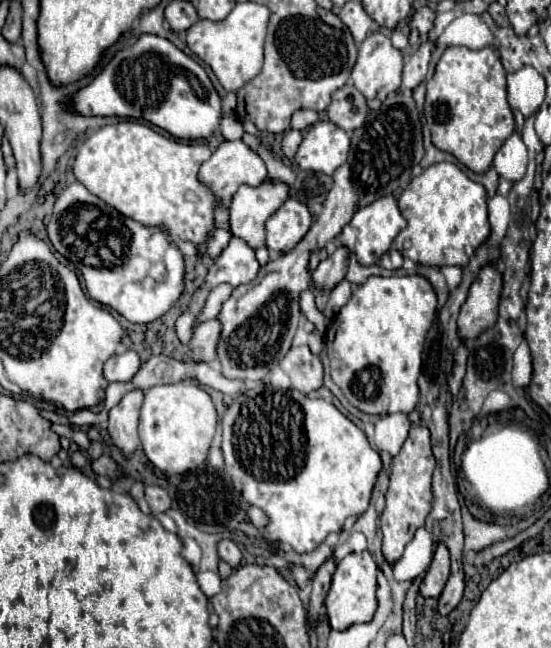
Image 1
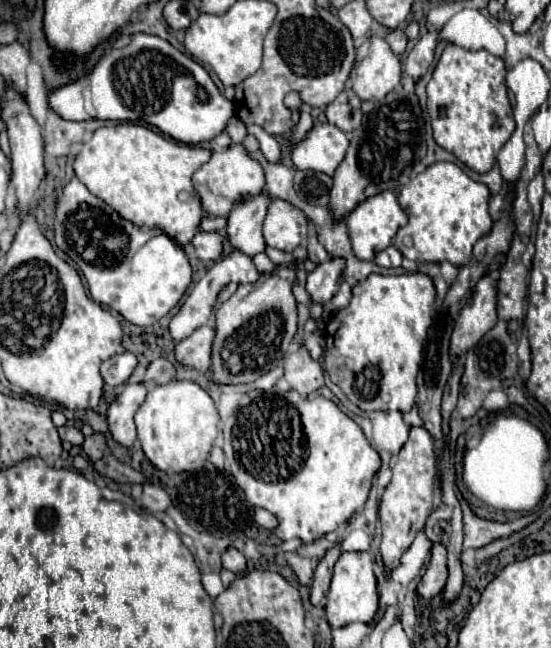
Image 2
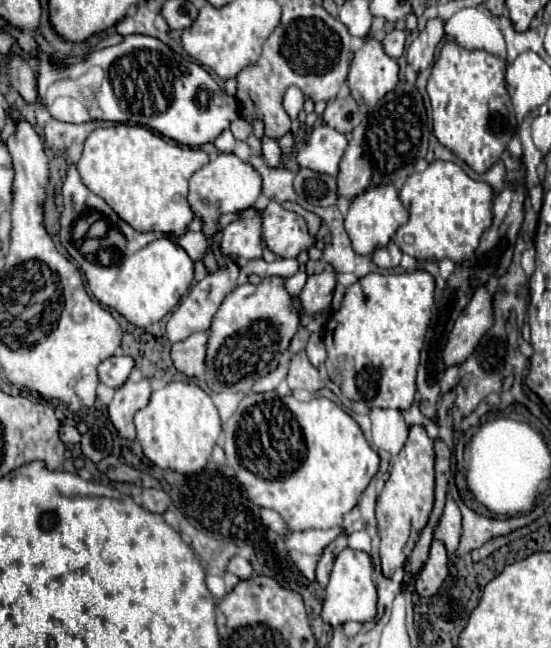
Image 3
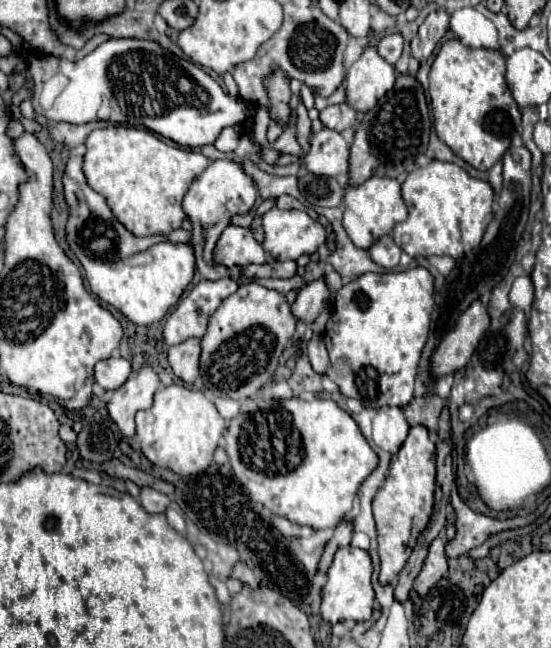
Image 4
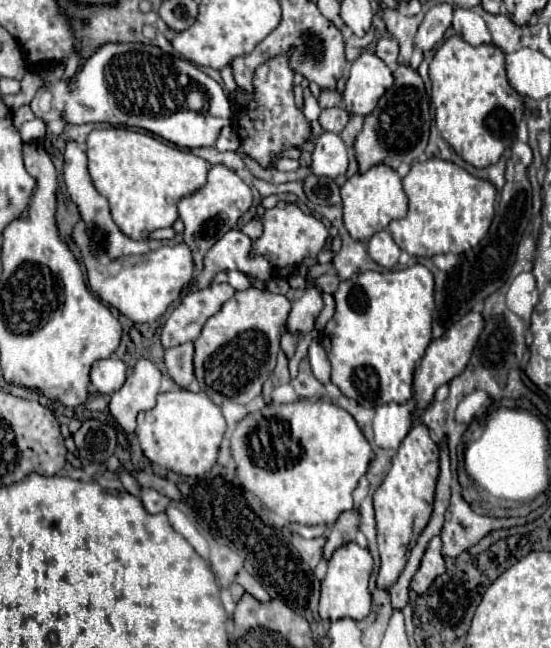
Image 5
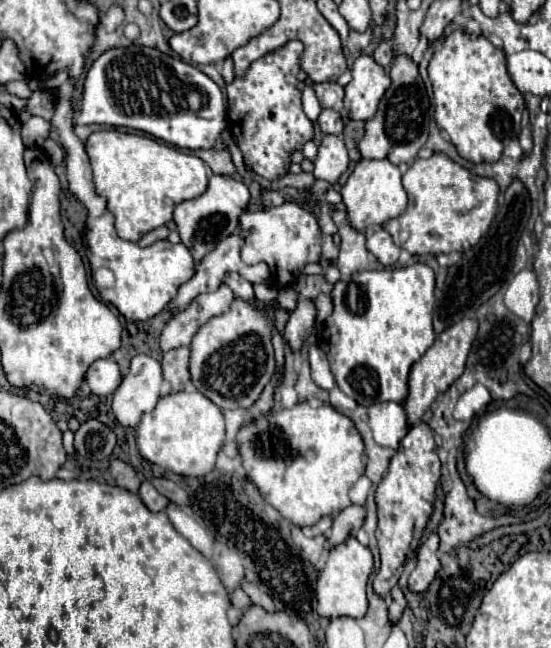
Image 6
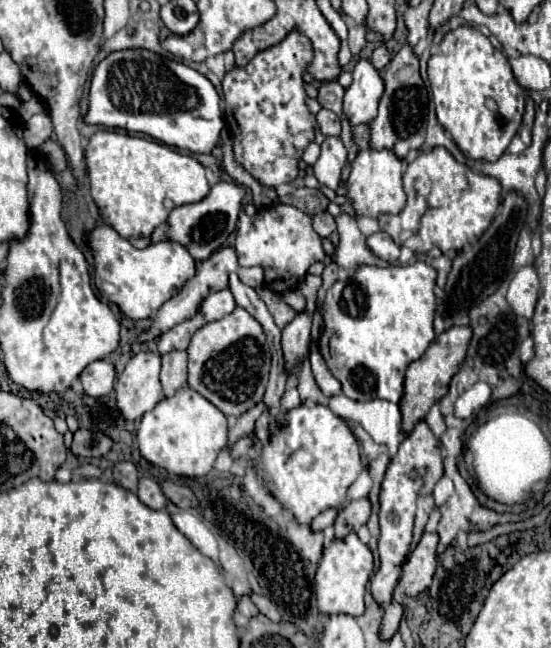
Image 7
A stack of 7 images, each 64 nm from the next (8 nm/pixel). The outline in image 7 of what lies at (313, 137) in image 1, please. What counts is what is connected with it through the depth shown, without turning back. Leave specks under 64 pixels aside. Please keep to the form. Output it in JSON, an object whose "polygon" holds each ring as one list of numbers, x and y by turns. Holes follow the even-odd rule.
{"polygon":[[328,136,322,142,322,152,314,164,314,174,322,186,336,190,342,182,342,170,346,166,346,148,340,138]]}

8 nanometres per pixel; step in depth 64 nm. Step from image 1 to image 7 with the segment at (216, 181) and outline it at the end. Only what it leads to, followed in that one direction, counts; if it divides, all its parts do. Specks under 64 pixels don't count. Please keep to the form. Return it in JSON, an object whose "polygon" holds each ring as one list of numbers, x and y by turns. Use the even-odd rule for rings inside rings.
{"polygon":[[216,182,210,188,210,194,196,202,196,204,186,204,186,206,178,206,170,212,168,218,168,240,174,240,182,246,188,248,188,252,192,254,192,258,196,260,206,260,210,254,214,254,216,250,220,250,222,246,226,246,236,230,236,220,238,220,238,212,242,206,242,198,244,198,244,190,234,184,234,182]]}

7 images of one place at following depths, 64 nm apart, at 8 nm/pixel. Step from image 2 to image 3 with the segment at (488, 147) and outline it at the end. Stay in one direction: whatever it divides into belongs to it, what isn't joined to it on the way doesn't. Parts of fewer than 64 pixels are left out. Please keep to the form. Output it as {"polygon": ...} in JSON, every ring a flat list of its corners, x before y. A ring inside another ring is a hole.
{"polygon":[[446,42,428,80,434,136,478,174,486,172,502,156,518,128,504,74,506,62,502,58,486,50,470,52,456,42]]}

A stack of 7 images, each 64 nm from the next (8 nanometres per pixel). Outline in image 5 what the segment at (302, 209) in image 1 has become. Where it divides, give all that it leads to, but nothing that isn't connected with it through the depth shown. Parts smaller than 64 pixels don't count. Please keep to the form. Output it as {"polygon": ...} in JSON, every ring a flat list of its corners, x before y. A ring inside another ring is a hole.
{"polygon":[[286,204,284,208,270,208,264,212,262,216,262,234,258,238,252,240,252,256,264,256,274,270,284,268,284,266,298,266,304,258,314,258,318,256,318,252,324,248,324,240,328,236,326,226,302,212,296,204]]}

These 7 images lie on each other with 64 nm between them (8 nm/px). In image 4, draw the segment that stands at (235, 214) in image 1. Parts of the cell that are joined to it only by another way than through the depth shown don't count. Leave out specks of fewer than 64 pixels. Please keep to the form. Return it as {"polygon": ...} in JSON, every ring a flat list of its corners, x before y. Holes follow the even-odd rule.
{"polygon":[[228,226,216,242,214,262,226,268,246,268,248,264,266,264,268,258,248,228]]}

